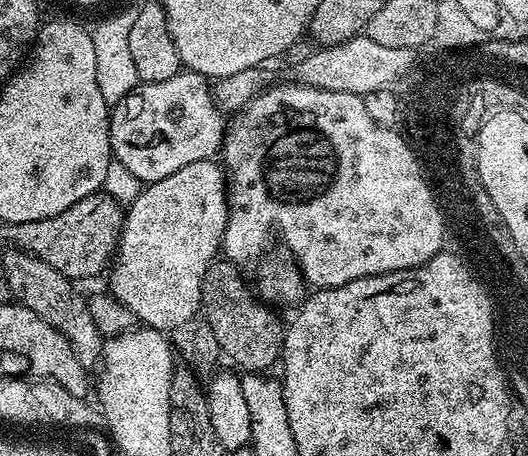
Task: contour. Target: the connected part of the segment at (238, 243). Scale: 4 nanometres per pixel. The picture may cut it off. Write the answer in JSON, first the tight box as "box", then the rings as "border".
{"box":[222,82,440,290],"border":[[[297,82],[289,83],[265,87],[253,97],[250,107],[240,108],[227,125],[222,149],[222,157],[224,156],[222,167],[228,185],[228,225],[224,231],[223,259],[233,262],[250,259],[255,254],[256,248],[263,246],[268,231],[275,224],[277,230],[284,235],[285,242],[288,243],[287,251],[291,259],[300,265],[300,272],[305,281],[316,290],[346,286],[346,282],[354,282],[363,276],[381,276],[387,272],[406,270],[407,264],[417,264],[425,257],[431,256],[440,244],[440,216],[437,215],[436,204],[433,203],[430,193],[420,182],[412,156],[409,155],[408,149],[401,140],[397,139],[392,132],[382,130],[381,126],[376,124],[376,120],[370,118],[370,114],[366,114],[363,95],[309,88]]]}

